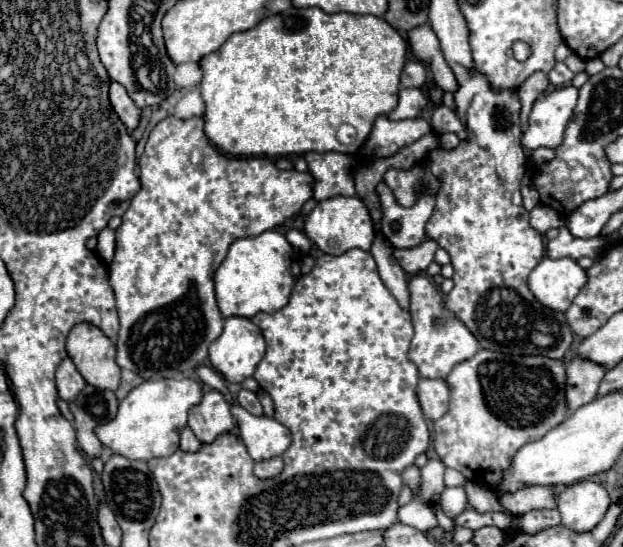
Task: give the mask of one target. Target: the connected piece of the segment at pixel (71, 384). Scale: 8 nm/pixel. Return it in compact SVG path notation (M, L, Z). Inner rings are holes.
M70 357L62 359L62 363L56 369L56 387L58 387L58 397L64 401L72 401L82 389L86 381L78 373L74 361Z

